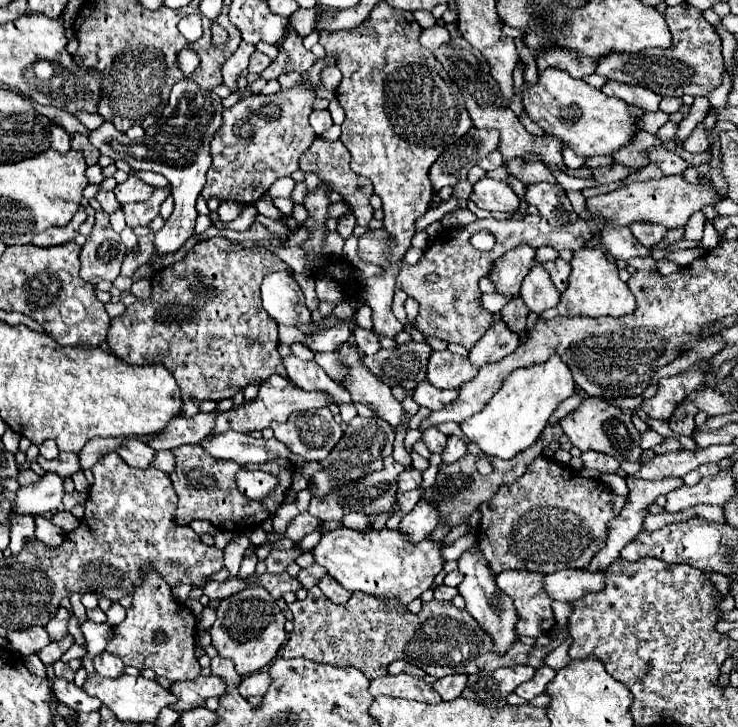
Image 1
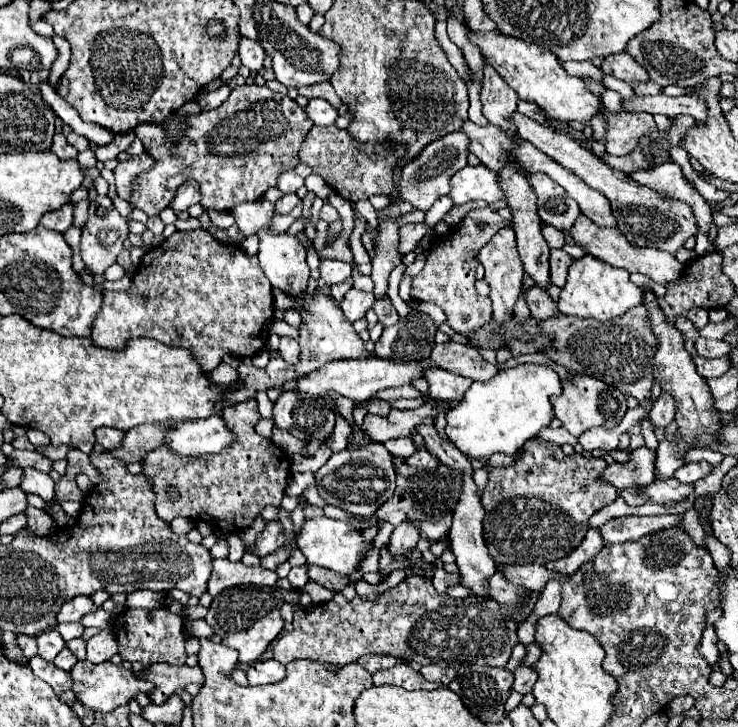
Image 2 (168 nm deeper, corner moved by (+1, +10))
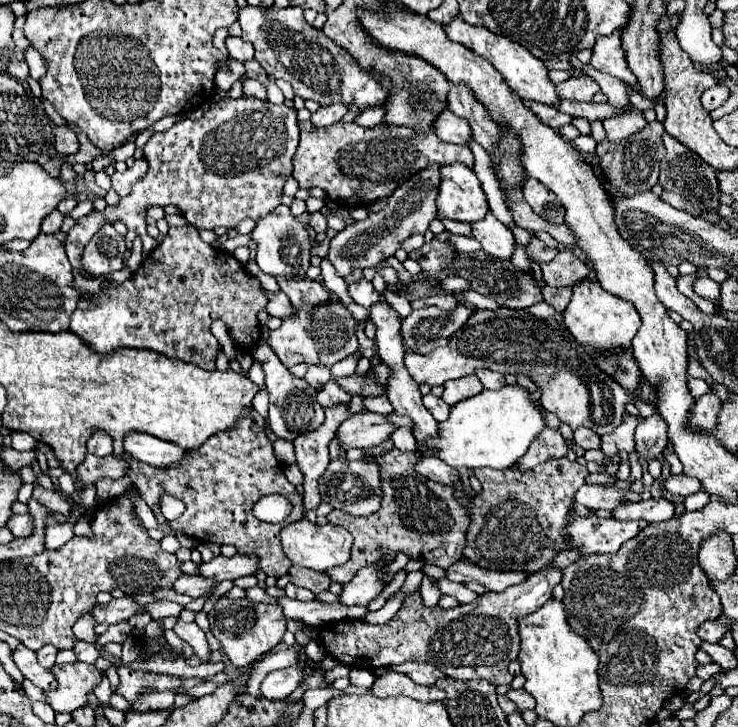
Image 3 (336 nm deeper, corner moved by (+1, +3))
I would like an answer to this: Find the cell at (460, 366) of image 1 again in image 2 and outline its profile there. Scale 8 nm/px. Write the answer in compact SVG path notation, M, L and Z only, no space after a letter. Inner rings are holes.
M444 343L444 345L434 345L430 361L436 367L442 367L446 371L458 373L462 377L470 377L472 381L490 381L500 369L492 363L488 363L486 359L482 359L482 355L468 347L468 345L458 345L458 343Z

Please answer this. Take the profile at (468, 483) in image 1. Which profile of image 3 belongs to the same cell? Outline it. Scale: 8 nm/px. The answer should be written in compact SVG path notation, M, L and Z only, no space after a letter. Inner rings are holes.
M396 448L388 450L384 456L376 456L376 460L382 468L382 508L364 518L354 518L338 510L328 514L332 524L346 528L354 536L354 546L350 560L344 566L326 570L326 574L332 580L348 584L362 566L374 564L380 558L386 558L386 554L392 558L398 550L412 560L422 558L442 568L456 564L462 558L462 548L466 546L464 536L470 522L464 510L460 510L460 506L448 496L448 486L410 472L410 464L404 464L404 452Z

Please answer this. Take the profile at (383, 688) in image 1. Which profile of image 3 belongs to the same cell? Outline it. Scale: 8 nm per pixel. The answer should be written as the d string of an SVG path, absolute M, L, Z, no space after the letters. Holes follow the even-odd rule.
M386 672L386 674L378 676L370 692L378 698L402 694L402 696L422 700L422 702L444 702L444 698L446 698L446 692L442 692L440 688L414 684L406 674L398 674L398 672Z

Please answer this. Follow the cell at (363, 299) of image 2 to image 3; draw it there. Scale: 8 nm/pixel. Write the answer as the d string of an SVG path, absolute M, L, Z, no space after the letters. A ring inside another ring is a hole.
M360 280L360 282L356 282L356 284L350 284L350 286L348 286L348 292L350 292L350 296L352 296L352 300L354 300L356 304L360 304L360 306L364 306L364 308L368 308L368 310L380 300L378 292L374 290L372 282L368 282L368 280Z

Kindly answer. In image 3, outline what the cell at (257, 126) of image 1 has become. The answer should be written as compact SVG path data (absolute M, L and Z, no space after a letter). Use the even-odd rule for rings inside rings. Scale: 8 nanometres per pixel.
M224 98L200 120L180 120L166 132L156 132L150 136L150 140L144 146L144 158L148 162L148 172L142 176L142 180L134 182L132 192L126 198L120 198L116 206L108 206L102 212L92 212L76 222L76 226L68 232L66 240L66 254L76 272L82 272L80 264L80 252L84 246L90 242L90 238L106 224L106 222L124 222L128 230L134 230L142 242L144 242L144 252L150 254L156 248L154 238L146 238L146 212L152 206L178 206L184 214L186 220L200 228L212 230L216 226L226 226L226 228L236 228L236 224L244 218L260 220L266 216L266 212L272 212L282 198L282 190L286 180L292 174L292 156L298 148L300 140L300 128L298 128L298 118L296 110L288 108L286 104L272 104L268 100L258 100L258 98Z

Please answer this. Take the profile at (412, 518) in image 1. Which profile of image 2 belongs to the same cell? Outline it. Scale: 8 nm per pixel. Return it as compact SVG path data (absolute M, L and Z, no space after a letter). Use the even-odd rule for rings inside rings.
M398 525L388 541L388 551L392 559L402 557L404 553L408 553L410 549L416 547L418 543L418 529L414 529L412 525Z

